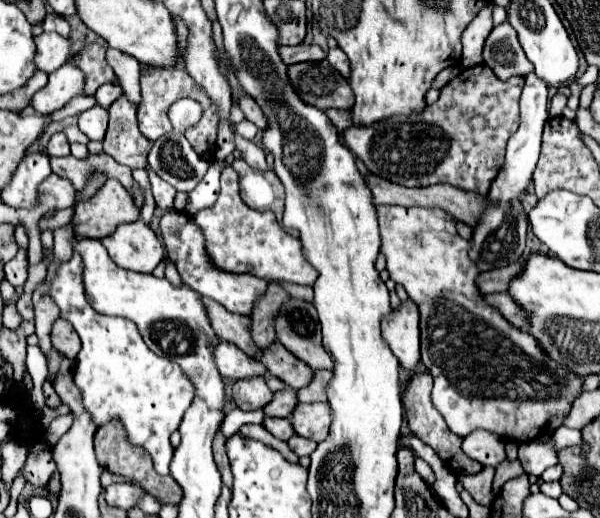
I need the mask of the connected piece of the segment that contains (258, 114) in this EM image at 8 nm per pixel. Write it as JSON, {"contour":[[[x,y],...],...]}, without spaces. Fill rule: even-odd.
{"contour":[[[246,93],[244,95],[240,95],[238,99],[236,99],[236,103],[238,103],[238,107],[242,109],[242,113],[244,113],[244,117],[248,119],[248,121],[252,121],[258,129],[266,129],[266,117],[264,117],[264,113],[262,113],[262,109],[258,107],[258,103],[252,99],[252,97],[248,97]]]}

